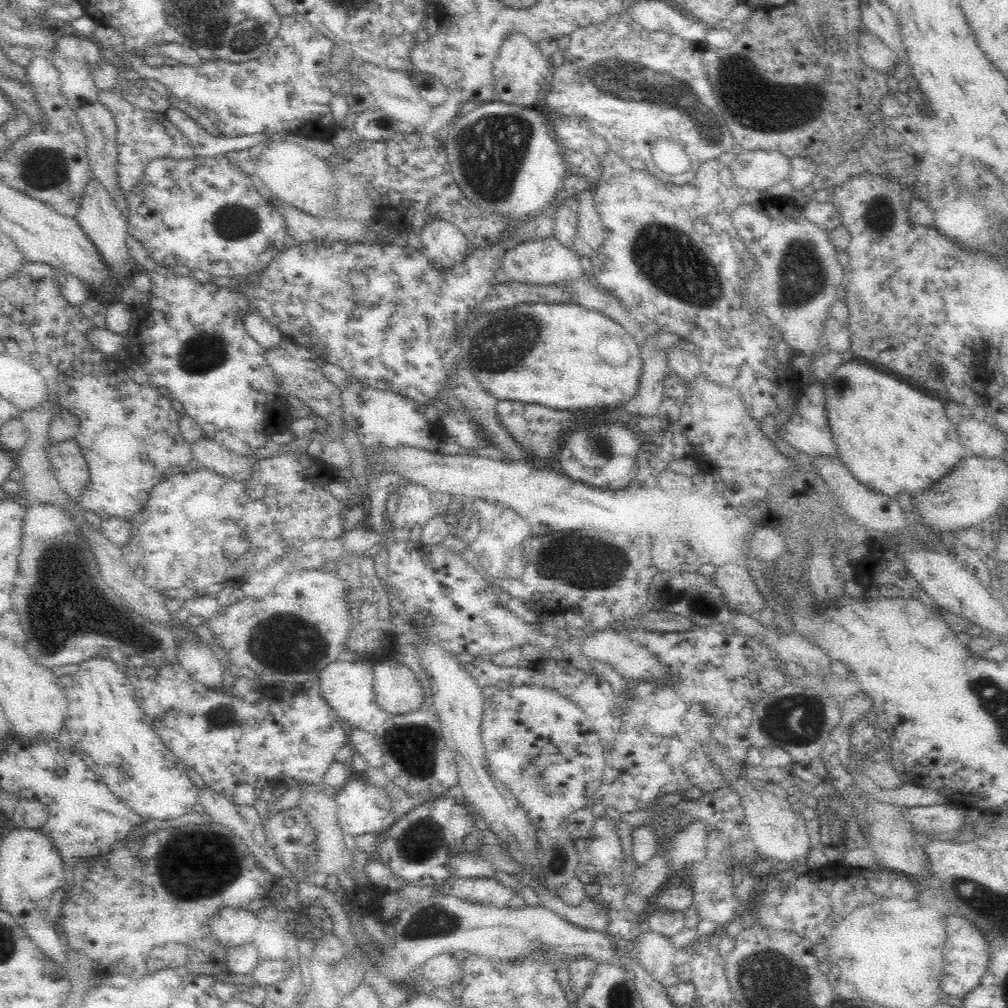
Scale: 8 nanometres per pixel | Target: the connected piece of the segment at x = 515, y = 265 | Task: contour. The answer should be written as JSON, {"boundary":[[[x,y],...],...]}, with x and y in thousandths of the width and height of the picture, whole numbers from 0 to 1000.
{"boundary":[[[548,234],[519,239],[516,244],[500,252],[497,266],[506,277],[523,283],[550,283],[563,276],[571,277],[583,273],[579,259],[568,248],[558,249]]]}

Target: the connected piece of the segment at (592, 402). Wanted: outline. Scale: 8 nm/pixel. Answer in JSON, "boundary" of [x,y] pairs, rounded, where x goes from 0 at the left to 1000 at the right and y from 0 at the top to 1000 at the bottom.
{"boundary":[[[519,301],[511,303],[504,308],[495,311],[492,314],[483,316],[477,322],[471,331],[465,335],[460,349],[460,359],[469,369],[470,374],[478,381],[488,393],[493,397],[510,397],[515,400],[536,401],[552,407],[569,407],[569,405],[589,405],[589,403],[605,403],[599,407],[606,407],[610,403],[615,404],[615,399],[623,399],[629,395],[629,392],[635,385],[635,373],[637,373],[637,354],[634,346],[634,335],[629,335],[623,331],[623,328],[615,321],[602,315],[599,312],[578,306],[567,301],[540,302],[540,301]]]}

